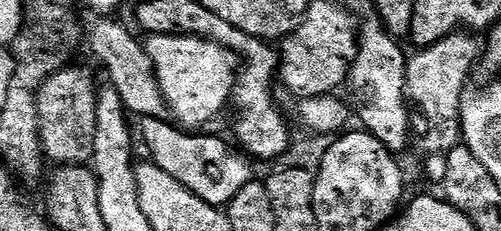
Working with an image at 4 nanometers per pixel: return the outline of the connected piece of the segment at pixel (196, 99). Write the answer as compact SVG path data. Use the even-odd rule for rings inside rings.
M148 36L146 51L156 67L157 80L160 82L161 94L165 103L177 116L185 129L200 130L212 120L217 119L224 107L229 107L234 96L234 89L238 84L238 60L233 53L213 40L207 40L203 36Z

